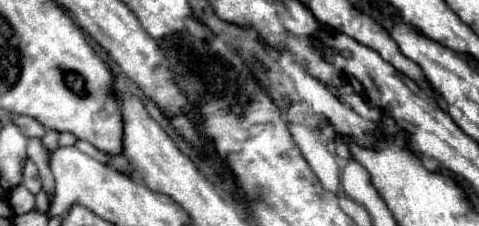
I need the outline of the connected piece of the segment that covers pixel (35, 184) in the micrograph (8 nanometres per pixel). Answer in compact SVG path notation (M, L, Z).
M26 160L24 164L24 172L22 172L22 186L26 186L32 194L36 194L42 188L42 182L38 178L38 170L34 166L32 160Z

